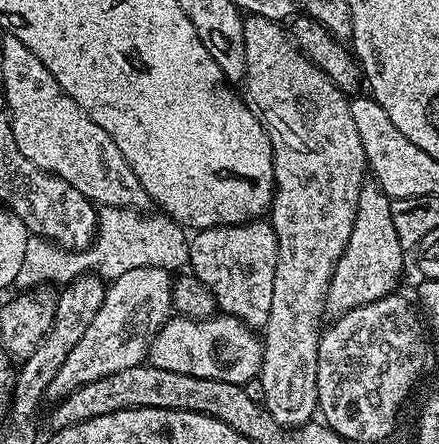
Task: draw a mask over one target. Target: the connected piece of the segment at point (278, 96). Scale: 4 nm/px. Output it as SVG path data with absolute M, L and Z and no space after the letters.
M248 16L244 18L244 39L246 40L246 72L242 83L242 94L248 105L256 111L260 121L264 123L265 130L268 131L268 139L272 142L272 163L274 164L274 180L276 181L276 189L270 207L270 221L274 232L278 236L278 268L274 268L274 297L272 297L270 303L270 316L262 328L264 355L262 356L259 380L266 392L264 409L270 412L270 416L274 416L274 420L278 420L278 424L295 428L313 421L318 414L318 344L322 333L320 314L325 313L324 297L328 291L332 273L350 240L350 232L354 228L358 196L360 195L360 189L366 184L366 163L364 149L362 148L362 136L358 136L358 127L354 124L354 116L350 116L349 99L332 83L330 76L326 76L326 72L322 72L322 68L315 66L298 49L295 42L292 41L291 33L279 22Z

